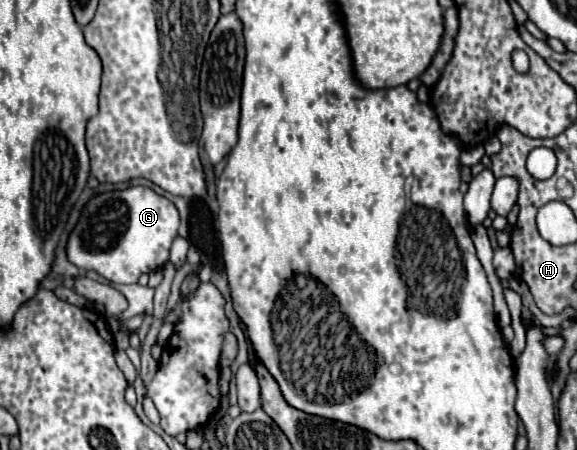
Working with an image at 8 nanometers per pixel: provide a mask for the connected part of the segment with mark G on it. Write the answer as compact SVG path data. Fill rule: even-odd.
M149 187L107 191L87 201L75 229L69 233L65 253L75 267L95 271L111 283L137 283L141 273L157 271L169 259L179 225L175 205Z

